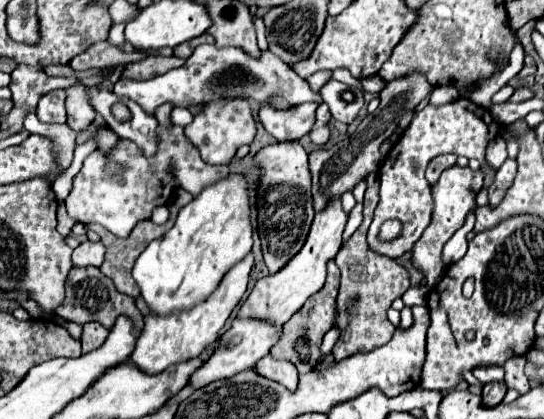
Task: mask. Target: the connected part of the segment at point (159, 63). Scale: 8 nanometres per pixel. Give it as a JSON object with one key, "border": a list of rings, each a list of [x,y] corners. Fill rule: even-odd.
{"border":[[[145,57],[137,63],[127,65],[123,71],[123,77],[129,79],[153,79],[157,75],[163,75],[175,67],[181,67],[185,61],[179,57]]]}

